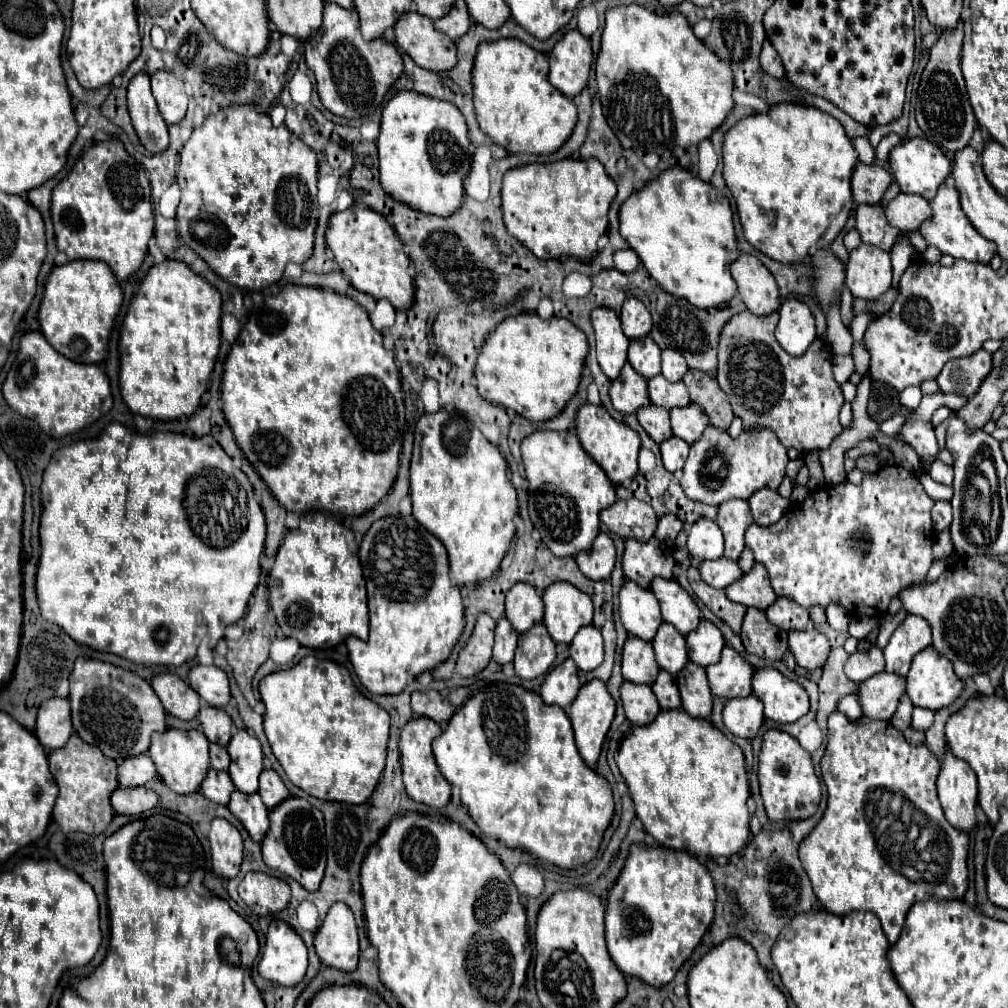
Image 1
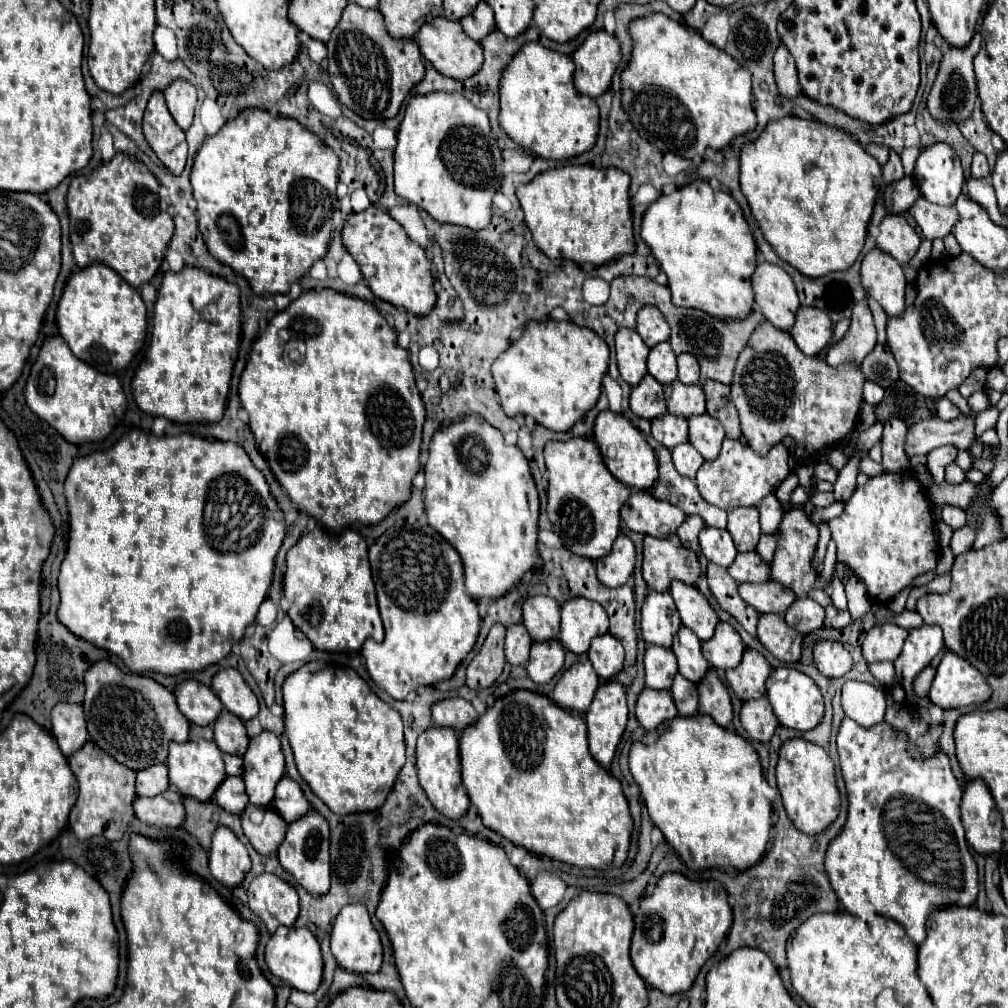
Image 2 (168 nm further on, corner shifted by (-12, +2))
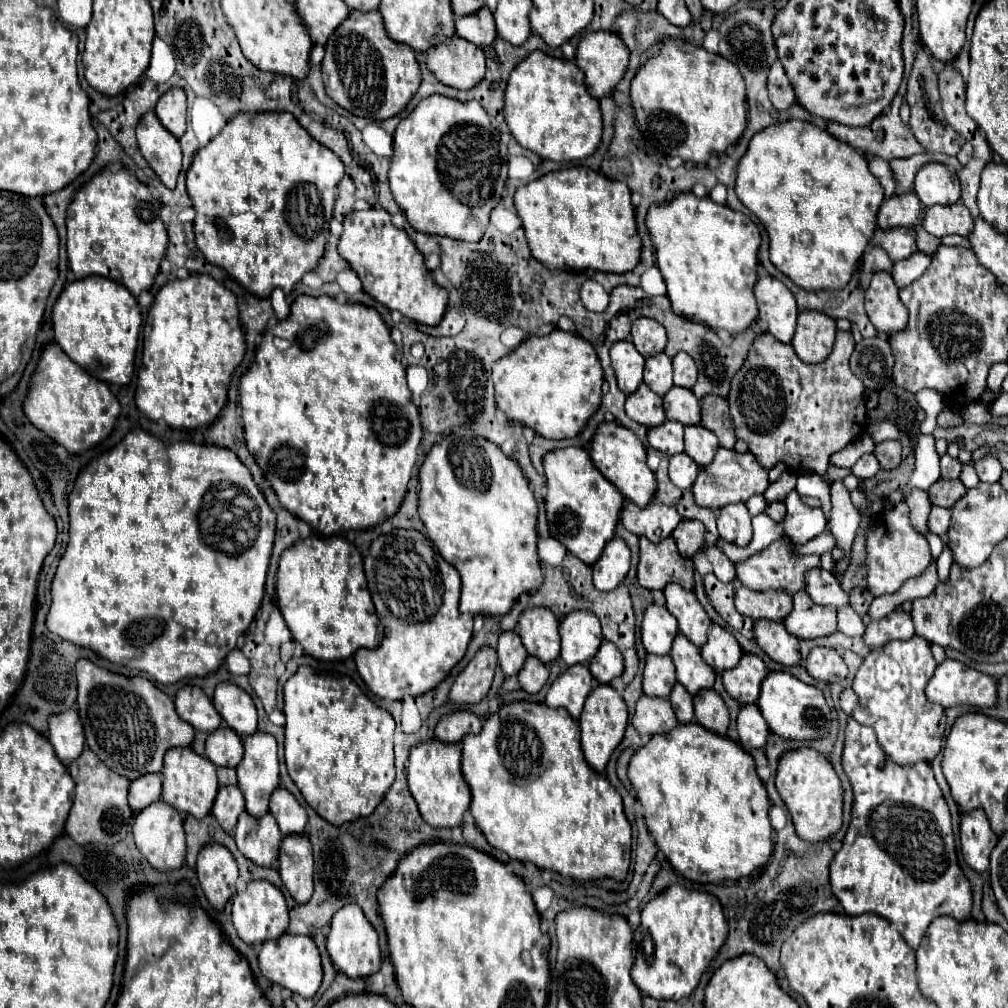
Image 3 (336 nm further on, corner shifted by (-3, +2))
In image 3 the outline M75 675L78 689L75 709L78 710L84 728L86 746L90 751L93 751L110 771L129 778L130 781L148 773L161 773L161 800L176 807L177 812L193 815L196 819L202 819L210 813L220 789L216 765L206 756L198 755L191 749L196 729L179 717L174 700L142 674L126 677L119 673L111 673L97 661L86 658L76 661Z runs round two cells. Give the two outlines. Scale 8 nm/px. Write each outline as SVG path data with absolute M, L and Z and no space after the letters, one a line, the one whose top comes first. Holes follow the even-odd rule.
M80 658L75 664L75 675L78 689L75 709L78 710L84 728L86 746L109 767L110 771L129 778L130 781L148 773L161 773L165 752L170 747L192 745L196 729L179 717L175 710L174 700L142 674L126 677L119 673L111 673L97 661Z
M191 746L170 747L164 756L162 774L161 800L176 807L181 814L193 815L196 819L202 819L211 812L215 801L218 785L216 765L206 756L198 755Z

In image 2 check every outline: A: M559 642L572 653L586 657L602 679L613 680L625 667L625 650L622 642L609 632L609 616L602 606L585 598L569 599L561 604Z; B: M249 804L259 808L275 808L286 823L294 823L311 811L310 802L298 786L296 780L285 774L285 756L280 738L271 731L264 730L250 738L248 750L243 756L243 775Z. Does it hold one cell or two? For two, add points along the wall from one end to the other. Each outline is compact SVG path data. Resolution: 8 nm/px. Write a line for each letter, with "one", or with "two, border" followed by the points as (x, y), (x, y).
A: two, border (608, 632), (598, 635), (590, 643), (589, 649), (585, 654), (586, 656)
B: two, border (285, 774), (274, 788), (272, 806)

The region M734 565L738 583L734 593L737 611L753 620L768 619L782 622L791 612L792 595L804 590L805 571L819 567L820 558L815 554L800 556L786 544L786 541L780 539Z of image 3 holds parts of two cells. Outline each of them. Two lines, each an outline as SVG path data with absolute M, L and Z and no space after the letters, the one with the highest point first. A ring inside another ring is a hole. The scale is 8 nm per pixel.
M780 539L765 547L762 551L750 555L744 561L734 563L736 572L736 581L738 585L748 587L753 591L767 591L768 589L785 589L789 595L797 591L804 590L804 574L808 569L820 566L818 555L800 556L786 544L786 541Z
M743 585L736 586L734 604L739 613L753 620L783 621L791 612L792 595L785 589L753 591Z

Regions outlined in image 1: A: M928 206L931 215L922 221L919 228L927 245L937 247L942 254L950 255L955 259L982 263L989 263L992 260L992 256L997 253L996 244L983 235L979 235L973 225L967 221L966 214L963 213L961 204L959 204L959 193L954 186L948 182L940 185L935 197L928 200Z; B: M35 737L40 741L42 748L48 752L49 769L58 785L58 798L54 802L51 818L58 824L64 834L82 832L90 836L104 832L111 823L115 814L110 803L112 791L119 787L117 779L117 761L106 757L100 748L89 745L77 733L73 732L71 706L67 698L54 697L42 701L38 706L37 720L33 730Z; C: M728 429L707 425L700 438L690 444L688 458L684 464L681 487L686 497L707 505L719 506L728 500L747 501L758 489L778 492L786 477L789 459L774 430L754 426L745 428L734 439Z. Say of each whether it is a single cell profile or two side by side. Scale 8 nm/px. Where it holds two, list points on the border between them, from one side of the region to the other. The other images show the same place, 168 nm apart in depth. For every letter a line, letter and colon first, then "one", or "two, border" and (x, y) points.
A: one
B: two, border (73, 732), (64, 744), (48, 752)
C: one

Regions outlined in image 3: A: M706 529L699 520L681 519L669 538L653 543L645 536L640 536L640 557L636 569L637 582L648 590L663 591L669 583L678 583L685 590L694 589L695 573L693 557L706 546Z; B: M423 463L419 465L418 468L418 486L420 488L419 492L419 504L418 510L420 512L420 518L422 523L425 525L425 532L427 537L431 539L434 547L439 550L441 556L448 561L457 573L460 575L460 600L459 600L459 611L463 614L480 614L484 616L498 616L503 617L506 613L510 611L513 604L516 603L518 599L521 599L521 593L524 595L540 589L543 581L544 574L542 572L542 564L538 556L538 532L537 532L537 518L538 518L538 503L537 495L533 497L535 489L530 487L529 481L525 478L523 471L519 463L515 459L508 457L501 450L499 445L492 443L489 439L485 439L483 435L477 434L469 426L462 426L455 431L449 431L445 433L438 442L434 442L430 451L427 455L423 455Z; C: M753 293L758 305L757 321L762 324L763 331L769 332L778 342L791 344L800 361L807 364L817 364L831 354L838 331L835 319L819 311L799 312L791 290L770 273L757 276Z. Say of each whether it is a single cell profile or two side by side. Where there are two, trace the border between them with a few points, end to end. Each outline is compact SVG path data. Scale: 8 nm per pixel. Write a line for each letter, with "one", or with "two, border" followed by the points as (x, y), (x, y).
A: two, border (670, 535), (678, 552), (682, 556), (690, 558)
B: one
C: two, border (799, 312), (795, 328), (790, 343)

